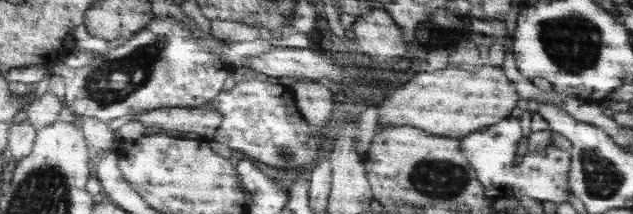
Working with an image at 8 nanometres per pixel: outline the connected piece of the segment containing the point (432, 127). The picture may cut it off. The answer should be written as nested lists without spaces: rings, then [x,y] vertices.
[[[483,62],[474,71],[450,67],[433,73],[417,73],[413,79],[381,100],[381,105],[377,107],[376,127],[409,125],[425,131],[427,135],[461,139],[473,131],[509,117],[518,100],[513,83],[505,77],[502,69],[487,62]]]

